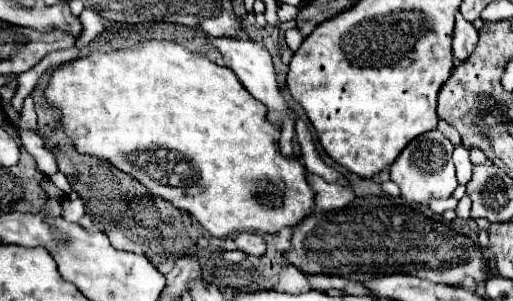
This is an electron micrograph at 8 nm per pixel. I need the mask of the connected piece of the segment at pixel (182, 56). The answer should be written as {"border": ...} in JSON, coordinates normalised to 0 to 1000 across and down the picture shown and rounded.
{"border":[[[296,130],[296,136],[277,136],[277,143],[269,143],[269,156],[257,156],[257,163],[230,163],[218,176],[183,169],[172,189],[156,189],[148,203],[125,209],[109,236],[101,236],[97,276],[86,296],[86,329],[90,329],[94,355],[113,369],[121,435],[144,468],[144,495],[156,515],[179,515],[191,528],[207,528],[218,555],[257,581],[296,648],[316,654],[320,668],[335,674],[343,694],[370,708],[409,781],[417,781],[425,794],[456,787],[468,774],[464,761],[491,767],[491,774],[499,774],[499,767],[538,774],[550,754],[577,748],[612,688],[612,635],[596,608],[593,555],[585,548],[581,528],[546,515],[546,502],[542,502],[546,435],[519,402],[519,355],[503,329],[491,329],[491,316],[483,316],[483,302],[476,302],[476,289],[468,289],[468,269],[460,262],[460,249],[452,249],[452,236],[444,236],[444,223],[421,216],[417,203],[363,163],[351,143]]]}

